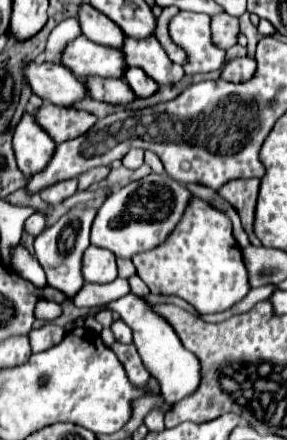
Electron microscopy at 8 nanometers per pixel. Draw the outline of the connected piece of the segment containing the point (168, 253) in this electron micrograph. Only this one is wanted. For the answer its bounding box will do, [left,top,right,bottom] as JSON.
[132,196,250,314]

